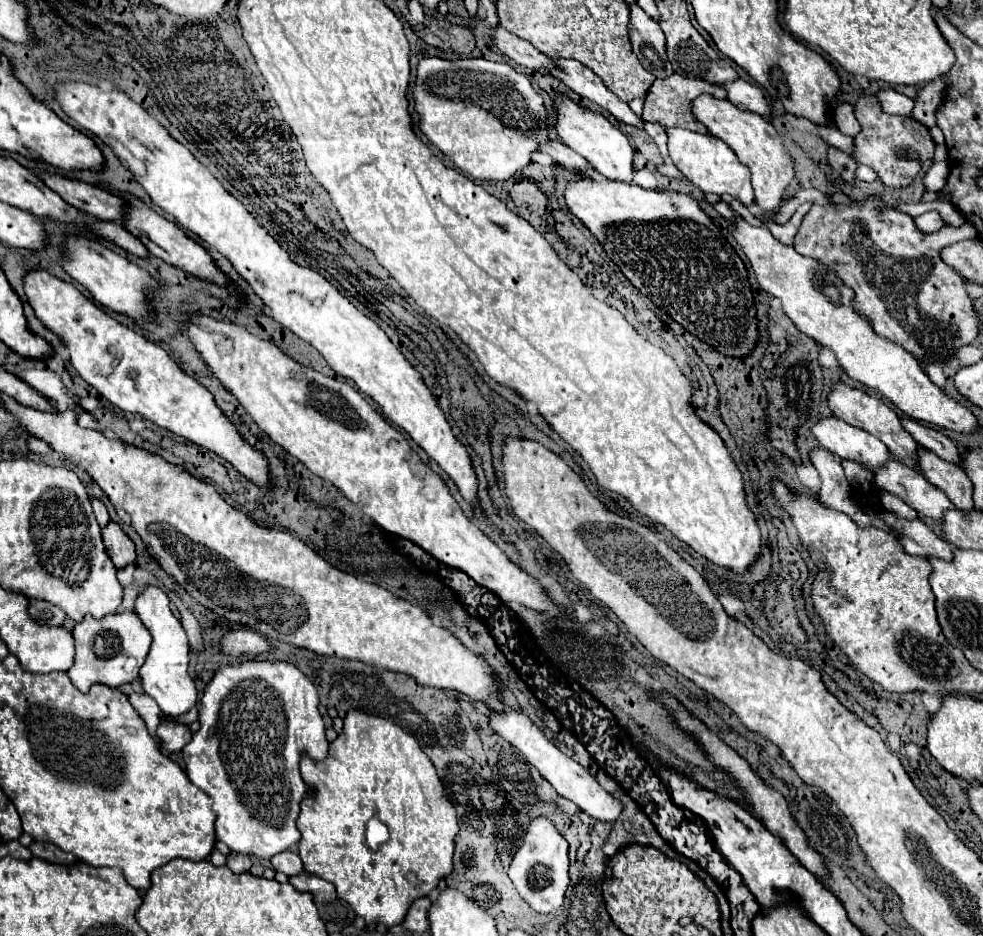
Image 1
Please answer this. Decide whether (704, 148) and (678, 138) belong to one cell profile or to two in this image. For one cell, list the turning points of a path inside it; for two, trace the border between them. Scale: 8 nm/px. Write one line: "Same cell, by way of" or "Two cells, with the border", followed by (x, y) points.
Same cell, by way of (692, 137)

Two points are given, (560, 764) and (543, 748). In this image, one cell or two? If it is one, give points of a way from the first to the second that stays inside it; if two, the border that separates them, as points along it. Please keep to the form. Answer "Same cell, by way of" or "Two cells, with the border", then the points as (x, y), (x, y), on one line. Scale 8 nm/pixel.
Same cell, by way of (552, 756)

